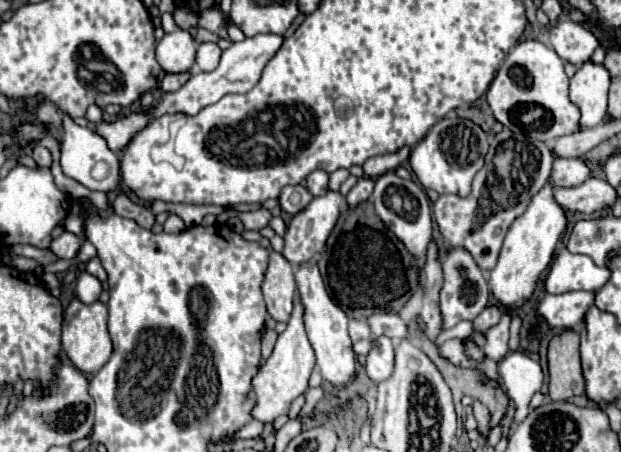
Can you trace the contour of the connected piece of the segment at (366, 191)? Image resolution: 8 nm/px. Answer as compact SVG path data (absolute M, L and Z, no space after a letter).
M369 176L359 178L357 184L351 188L351 192L347 194L347 204L353 208L353 206L357 206L359 202L367 200L367 198L373 194L373 184L375 184L375 180L369 178Z

